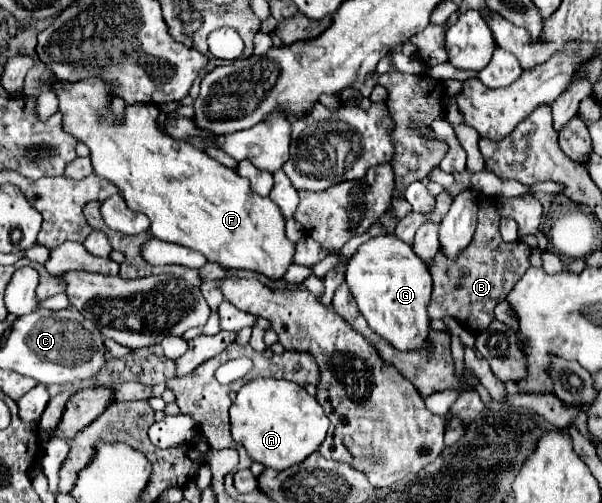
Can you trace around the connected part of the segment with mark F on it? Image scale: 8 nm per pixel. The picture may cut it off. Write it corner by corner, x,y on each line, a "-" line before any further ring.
81,79
81,81
77,81
77,83
69,83
69,81
65,81
65,83
51,83
51,89
55,91
55,95
57,95
57,99
59,99
59,111
61,111
61,115
63,115
63,131
67,131
67,133
73,135
77,141
81,141
81,143
85,143
85,145
89,147
89,151
91,151
89,157
91,157
95,175
99,175
99,177
107,179
109,183
113,183
113,185
119,189
121,197
125,199
125,203
129,205
131,211
143,213
143,215
147,215
147,217
151,219
151,233
153,233
157,239
161,239
161,241
171,241
171,243
189,247
189,249
193,249
193,251
199,251
199,253
203,253
203,255
207,257
207,261
219,263
219,265
229,267
229,269
253,269
253,271
263,273
263,275
267,275
267,277
271,277
271,279
281,279
281,277
283,277
283,273
287,271
287,267
293,263
293,249
295,249
295,243
291,243
291,241
285,237
285,219
283,219
279,207
277,207
269,197
261,197
261,195
257,195
255,191
251,191
249,179
239,177
233,169
229,169
229,167
225,167
223,163
219,163
217,159
209,157
205,151
201,151
201,149
197,149
197,147
193,147
193,145
189,145
189,143
185,143
185,141
179,141
179,139
169,137
169,135
159,127
159,123
157,123
159,107
155,107
155,105
143,105
143,103
125,105
123,117
117,119
117,117
113,115
113,111
111,111
111,101
113,101
115,93
113,93
113,89
109,87
109,83
105,83
105,81
101,81
101,79

